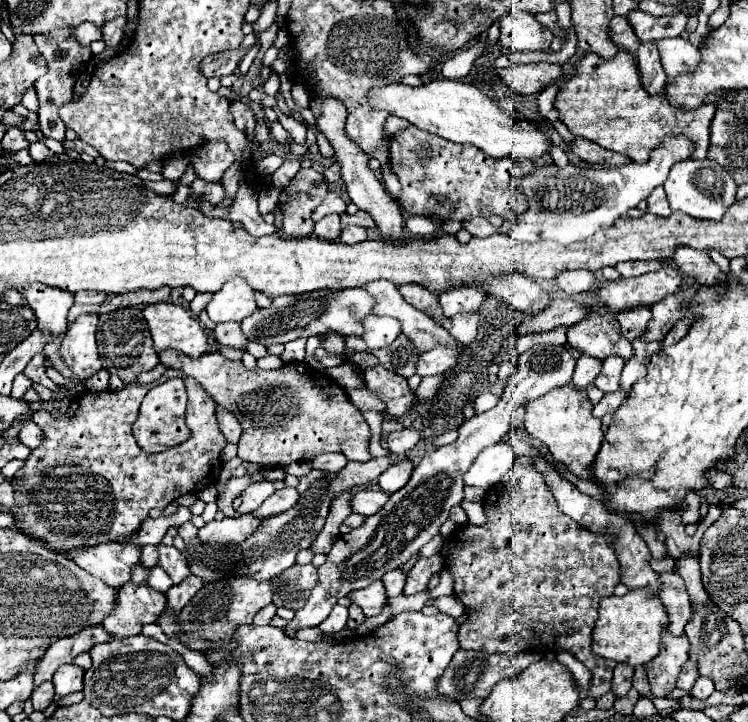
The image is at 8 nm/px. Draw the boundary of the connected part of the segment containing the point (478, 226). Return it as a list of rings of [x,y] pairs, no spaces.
[[[473,218],[473,220],[467,220],[463,222],[463,228],[471,234],[471,236],[489,236],[489,234],[495,234],[495,232],[501,232],[501,228],[495,228],[493,224],[487,222],[487,218]]]

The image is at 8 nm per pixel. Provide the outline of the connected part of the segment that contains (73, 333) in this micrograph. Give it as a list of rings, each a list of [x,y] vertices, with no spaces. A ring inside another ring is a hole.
[[[81,314],[67,330],[67,336],[61,344],[61,356],[79,380],[87,380],[97,370],[101,370],[95,342],[97,320],[97,314]]]

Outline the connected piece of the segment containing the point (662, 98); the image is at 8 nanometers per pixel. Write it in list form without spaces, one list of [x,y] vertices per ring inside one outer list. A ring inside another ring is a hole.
[[[617,52],[613,60],[601,60],[597,54],[585,54],[577,62],[577,72],[569,80],[565,80],[555,98],[555,106],[559,110],[559,118],[567,124],[573,136],[583,136],[599,146],[619,152],[633,162],[645,164],[651,150],[655,150],[665,136],[683,134],[695,144],[693,160],[705,158],[709,148],[709,128],[715,114],[715,102],[701,104],[689,112],[685,108],[677,108],[669,104],[667,94],[649,94],[637,70],[637,60],[631,52]]]

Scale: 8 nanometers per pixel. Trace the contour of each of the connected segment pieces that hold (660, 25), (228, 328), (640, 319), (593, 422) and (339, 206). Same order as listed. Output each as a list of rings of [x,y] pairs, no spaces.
[[[631,10],[627,14],[629,24],[633,24],[633,30],[637,32],[637,38],[643,40],[661,40],[661,38],[675,38],[685,30],[687,16],[685,14],[673,14],[673,16],[661,16],[655,18],[641,10]]]
[[[223,322],[223,324],[217,324],[215,330],[213,330],[213,338],[223,344],[223,346],[231,346],[231,348],[243,348],[245,350],[245,344],[247,344],[247,338],[245,334],[241,332],[241,326],[237,322]]]
[[[639,306],[639,308],[633,308],[629,312],[623,312],[617,316],[619,324],[621,324],[621,330],[623,334],[629,338],[629,340],[635,340],[637,336],[641,336],[647,328],[647,322],[651,320],[651,310],[647,306]]]
[[[571,386],[553,388],[547,396],[527,402],[525,408],[527,408],[525,430],[549,448],[549,452],[553,454],[553,460],[557,464],[561,462],[577,478],[597,484],[593,480],[593,476],[589,476],[589,464],[593,464],[605,434],[601,430],[601,420],[593,418],[593,414],[591,414],[593,408],[591,408],[587,394],[581,390],[575,390]]]
[[[329,190],[327,196],[325,196],[325,200],[323,200],[323,202],[317,206],[317,210],[313,212],[313,220],[317,222],[317,220],[321,220],[321,218],[327,216],[327,214],[345,214],[345,208],[347,208],[345,200],[343,200],[337,192]]]

